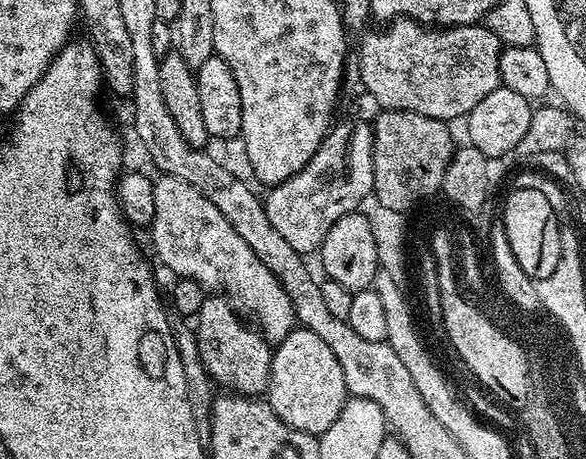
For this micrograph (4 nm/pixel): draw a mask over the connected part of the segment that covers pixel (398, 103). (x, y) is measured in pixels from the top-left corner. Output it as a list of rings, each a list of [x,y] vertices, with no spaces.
[[[392,19],[384,35],[362,36],[363,44],[357,48],[361,65],[363,91],[371,94],[380,104],[380,108],[389,111],[408,111],[421,113],[444,121],[462,120],[484,97],[489,97],[493,89],[501,86],[499,81],[499,62],[504,44],[486,25],[470,23],[460,27],[427,26],[416,19]]]

